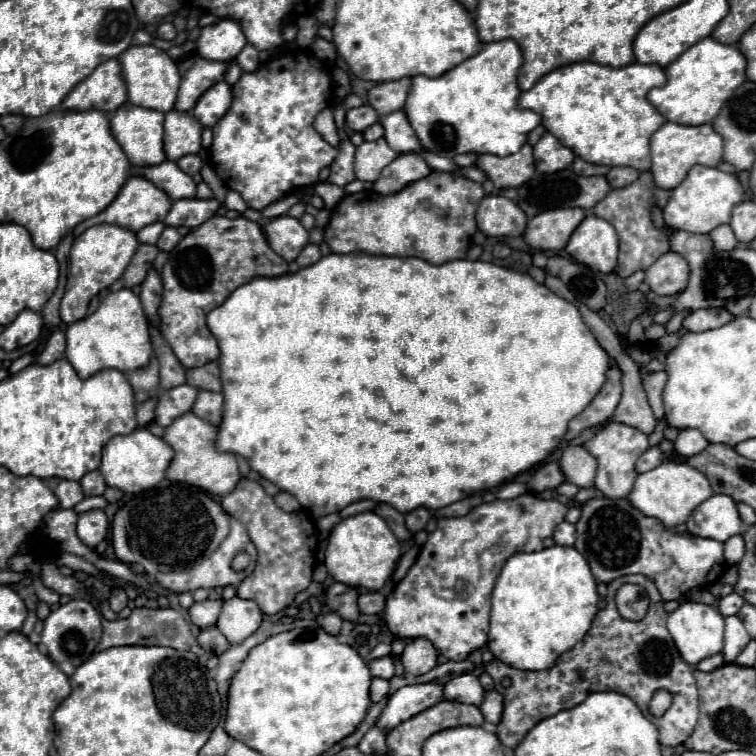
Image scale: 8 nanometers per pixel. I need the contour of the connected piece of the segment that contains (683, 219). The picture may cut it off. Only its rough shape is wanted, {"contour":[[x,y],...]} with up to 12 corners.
{"contour":[[693,166],[671,190],[663,220],[709,234],[743,200],[741,182]]}

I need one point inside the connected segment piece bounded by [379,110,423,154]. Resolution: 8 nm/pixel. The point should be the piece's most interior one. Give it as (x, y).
(398, 133)

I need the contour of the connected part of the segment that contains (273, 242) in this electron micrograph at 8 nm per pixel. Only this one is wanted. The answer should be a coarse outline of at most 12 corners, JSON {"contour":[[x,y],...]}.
{"contour":[[287,214],[263,226],[269,246],[287,262],[309,242],[297,218]]}

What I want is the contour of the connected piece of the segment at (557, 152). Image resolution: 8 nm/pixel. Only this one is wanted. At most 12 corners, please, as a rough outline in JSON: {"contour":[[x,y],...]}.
{"contour":[[549,132],[533,146],[535,170],[565,170],[575,154]]}

